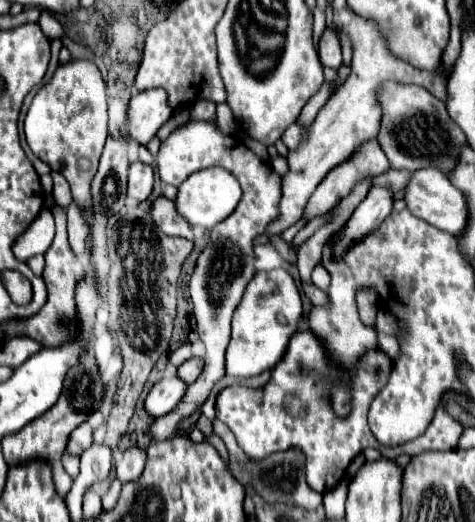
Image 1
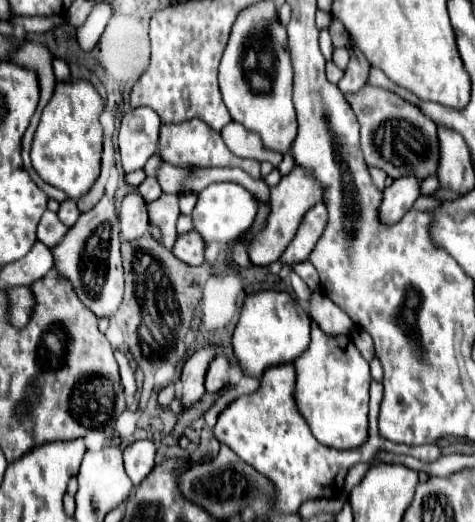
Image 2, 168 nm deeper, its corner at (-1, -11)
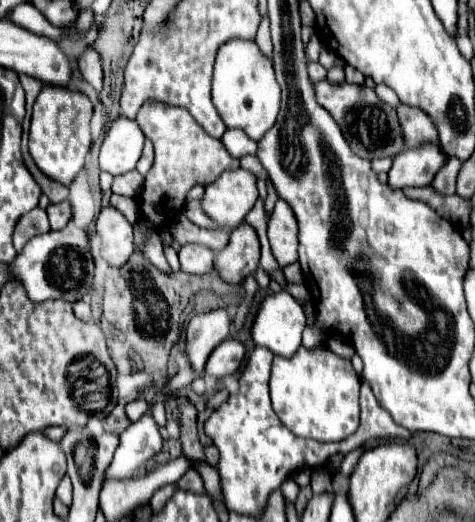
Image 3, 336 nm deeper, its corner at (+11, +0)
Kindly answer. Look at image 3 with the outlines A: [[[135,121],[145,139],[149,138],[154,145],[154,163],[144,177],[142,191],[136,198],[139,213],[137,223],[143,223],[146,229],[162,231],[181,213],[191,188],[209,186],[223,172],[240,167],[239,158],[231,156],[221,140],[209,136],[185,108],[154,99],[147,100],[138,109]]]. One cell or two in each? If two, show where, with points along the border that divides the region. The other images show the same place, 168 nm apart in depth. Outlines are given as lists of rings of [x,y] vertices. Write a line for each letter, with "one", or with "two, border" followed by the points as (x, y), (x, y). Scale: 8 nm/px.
A: one

